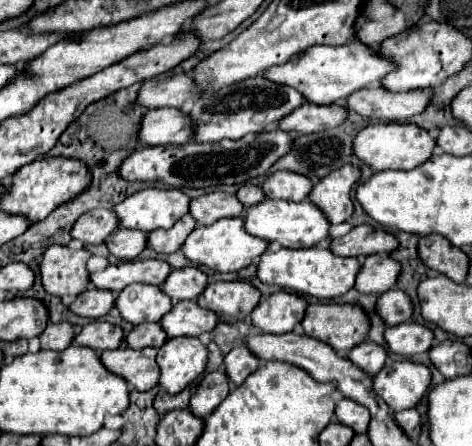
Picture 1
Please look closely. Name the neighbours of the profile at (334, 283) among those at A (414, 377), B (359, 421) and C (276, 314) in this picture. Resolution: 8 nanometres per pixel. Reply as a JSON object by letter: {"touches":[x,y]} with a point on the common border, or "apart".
{"A":"apart","B":"apart","C":{"touches":[293,292]}}

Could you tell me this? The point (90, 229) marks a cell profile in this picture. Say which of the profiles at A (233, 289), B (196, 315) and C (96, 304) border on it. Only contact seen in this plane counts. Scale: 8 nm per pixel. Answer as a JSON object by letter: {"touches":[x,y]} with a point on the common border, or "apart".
{"A":"apart","B":"apart","C":"apart"}

